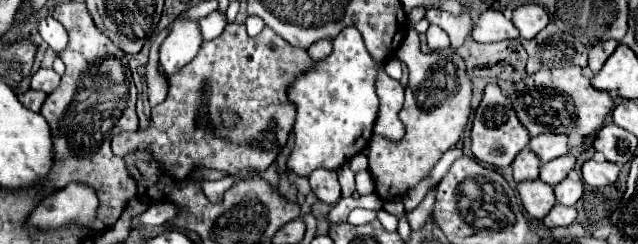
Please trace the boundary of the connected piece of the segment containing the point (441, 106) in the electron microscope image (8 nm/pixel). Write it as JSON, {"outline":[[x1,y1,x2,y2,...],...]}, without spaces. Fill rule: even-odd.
{"outline":[[408,30,396,56,408,64,410,72,406,86,406,102,400,110,400,120,406,126,406,136,398,144,390,140,370,142,368,160,372,176,376,180,376,194,380,196,380,200,396,198,398,194,404,196,422,178,426,178,434,164,440,160,440,156,460,142,472,112,472,82,466,74,466,64,456,50,448,48,422,54,418,34,414,30]]}

